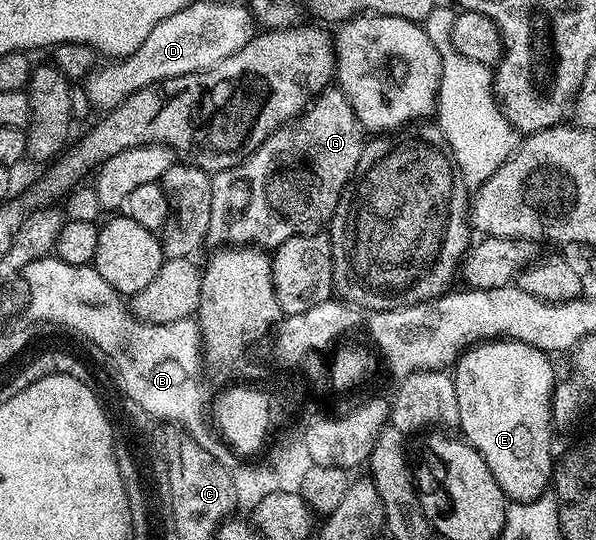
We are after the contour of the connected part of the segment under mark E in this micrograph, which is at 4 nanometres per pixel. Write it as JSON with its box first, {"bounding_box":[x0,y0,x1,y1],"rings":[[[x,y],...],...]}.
{"bounding_box":[452,339,556,502],"rings":[[[495,339],[469,346],[466,352],[458,358],[452,369],[454,386],[456,387],[456,407],[458,408],[457,428],[459,430],[462,429],[461,436],[465,441],[473,449],[480,451],[484,463],[488,463],[488,471],[492,471],[496,483],[500,483],[500,487],[506,492],[507,498],[511,502],[536,499],[547,492],[552,485],[552,470],[556,461],[553,456],[550,458],[550,421],[552,422],[552,398],[556,388],[556,382],[554,382],[554,369],[550,366],[550,361],[551,358],[543,353],[541,349],[532,347],[528,343],[511,341],[509,339]]]}

